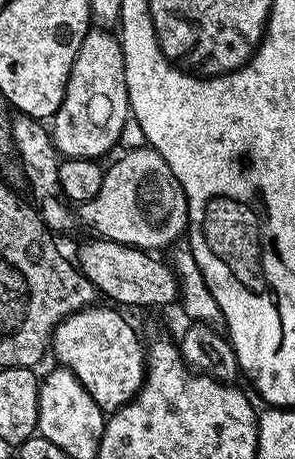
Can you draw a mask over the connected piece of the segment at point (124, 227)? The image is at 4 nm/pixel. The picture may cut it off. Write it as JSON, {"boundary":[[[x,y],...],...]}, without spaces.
{"boundary":[[[129,148],[121,160],[107,165],[102,190],[78,208],[79,223],[93,228],[97,237],[128,244],[132,248],[160,250],[185,235],[188,227],[188,200],[174,178],[166,158],[153,148]]]}

